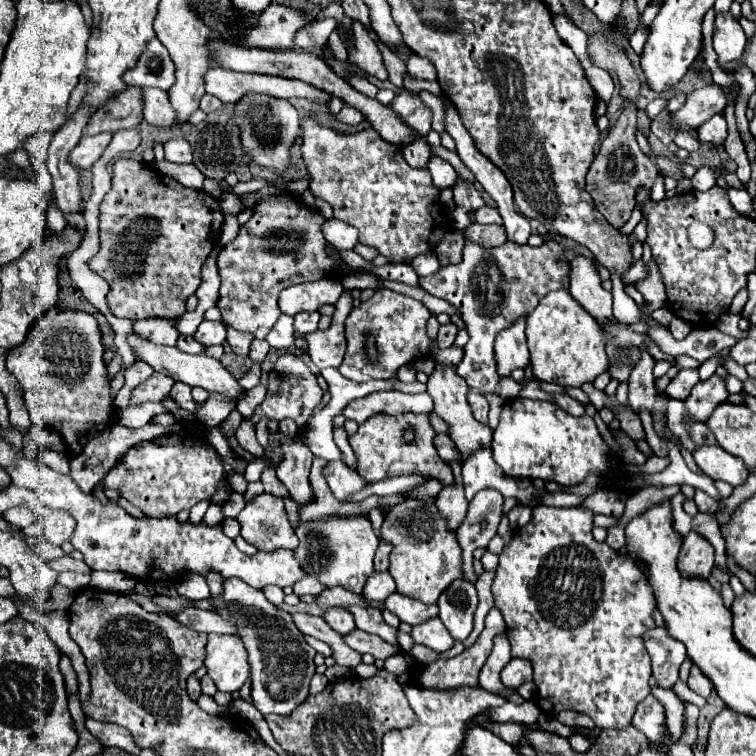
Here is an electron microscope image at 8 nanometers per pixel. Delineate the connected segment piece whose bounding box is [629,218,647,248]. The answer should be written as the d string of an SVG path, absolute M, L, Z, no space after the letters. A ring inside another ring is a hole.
M642 218L639 224L635 227L633 233L630 235L629 238L630 248L632 248L636 240L643 243L646 237L647 237L647 221L645 218Z

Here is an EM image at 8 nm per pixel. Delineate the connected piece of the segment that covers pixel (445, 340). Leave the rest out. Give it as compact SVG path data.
M446 324L446 326L440 326L440 332L438 332L438 346L440 348L448 348L454 344L456 340L456 334L458 334L458 328L454 324Z

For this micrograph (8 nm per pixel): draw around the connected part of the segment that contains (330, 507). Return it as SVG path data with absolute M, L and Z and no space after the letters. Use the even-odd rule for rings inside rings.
M314 458L312 462L312 472L310 472L310 486L316 494L316 500L308 502L308 504L298 504L298 516L302 522L306 520L316 520L322 516L332 516L332 514L340 514L340 516L348 516L353 514L368 514L368 512L375 507L392 507L404 500L404 496L400 493L390 496L371 495L363 501L352 502L338 502L326 480L324 480L324 470L326 460L322 458Z

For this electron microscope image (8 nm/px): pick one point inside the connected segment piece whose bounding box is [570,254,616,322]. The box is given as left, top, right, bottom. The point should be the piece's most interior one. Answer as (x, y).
(585, 285)

